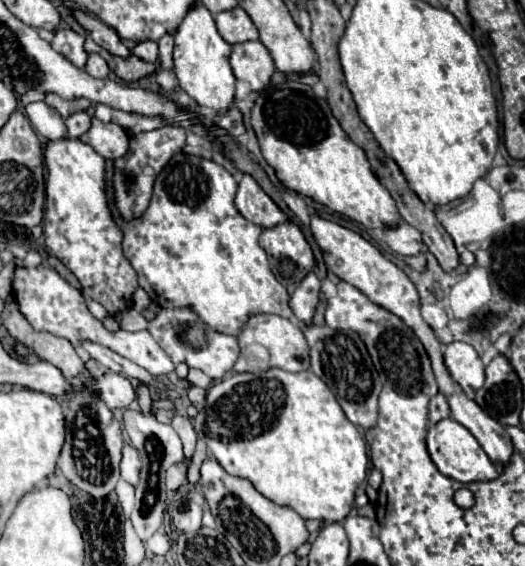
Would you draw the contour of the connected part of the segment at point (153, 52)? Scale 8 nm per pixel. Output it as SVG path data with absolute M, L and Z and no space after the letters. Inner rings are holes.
M139 41L135 47L133 47L133 55L143 59L143 61L149 61L149 63L157 63L159 59L159 47L155 41Z

